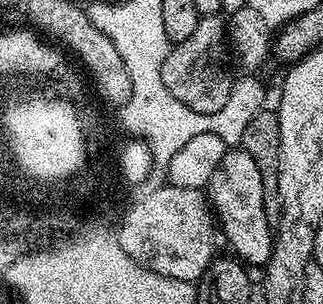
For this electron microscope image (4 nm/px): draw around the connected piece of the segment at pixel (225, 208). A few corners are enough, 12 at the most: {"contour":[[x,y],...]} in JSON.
{"contour":[[225,150],[206,193],[233,254],[265,266],[274,231],[261,172]]}

